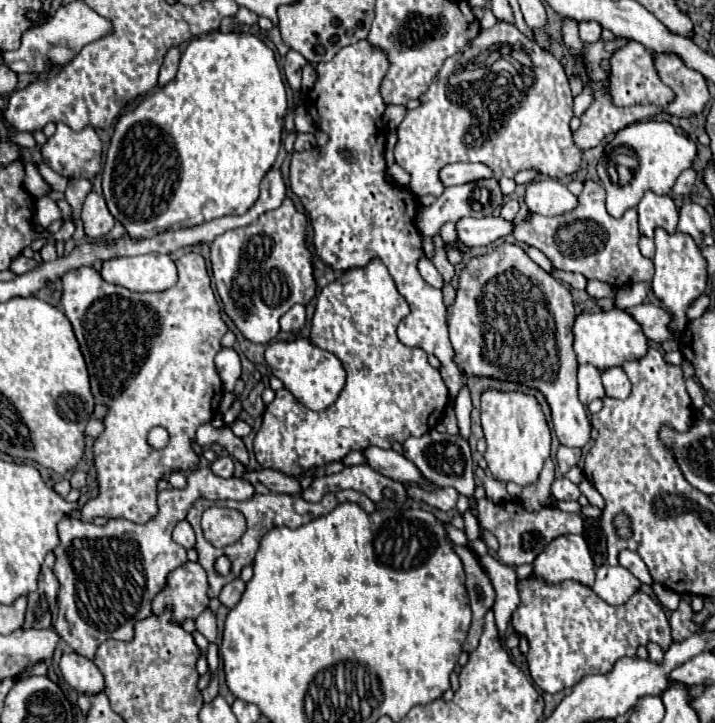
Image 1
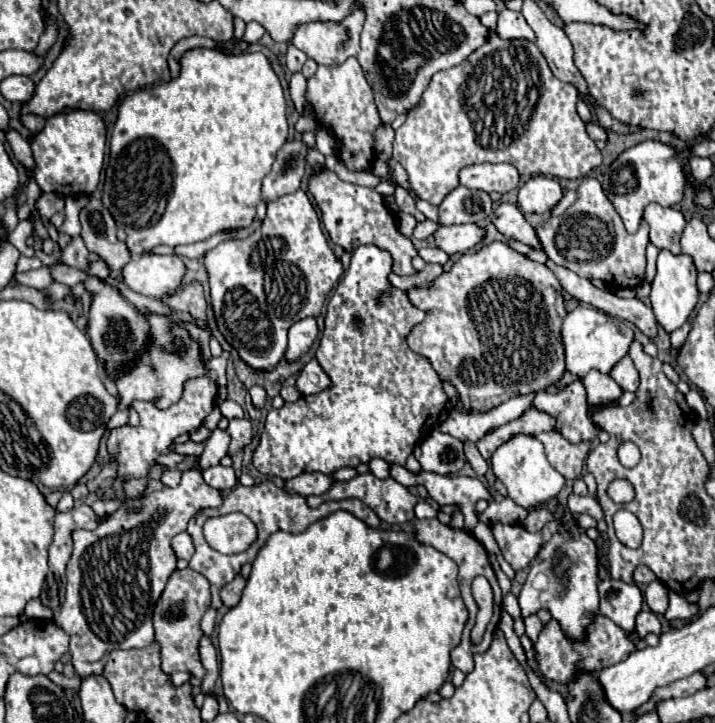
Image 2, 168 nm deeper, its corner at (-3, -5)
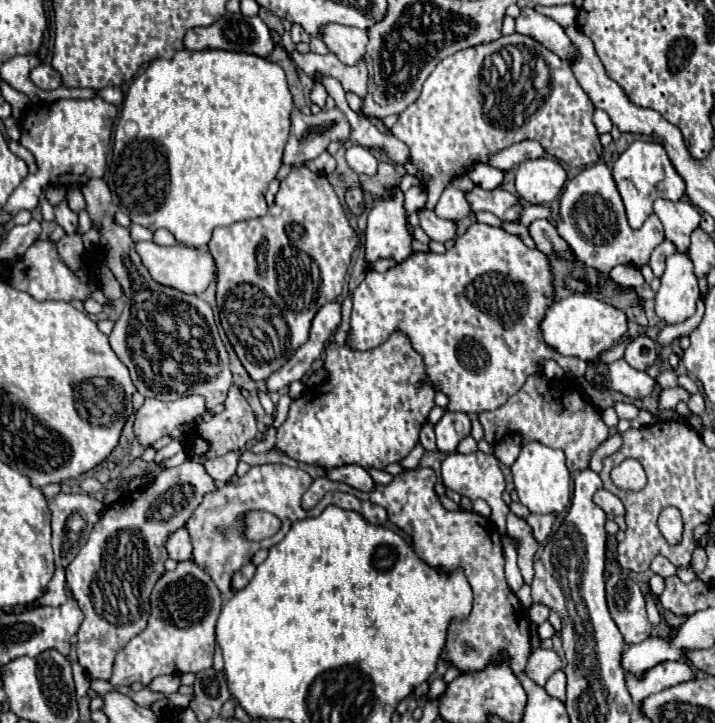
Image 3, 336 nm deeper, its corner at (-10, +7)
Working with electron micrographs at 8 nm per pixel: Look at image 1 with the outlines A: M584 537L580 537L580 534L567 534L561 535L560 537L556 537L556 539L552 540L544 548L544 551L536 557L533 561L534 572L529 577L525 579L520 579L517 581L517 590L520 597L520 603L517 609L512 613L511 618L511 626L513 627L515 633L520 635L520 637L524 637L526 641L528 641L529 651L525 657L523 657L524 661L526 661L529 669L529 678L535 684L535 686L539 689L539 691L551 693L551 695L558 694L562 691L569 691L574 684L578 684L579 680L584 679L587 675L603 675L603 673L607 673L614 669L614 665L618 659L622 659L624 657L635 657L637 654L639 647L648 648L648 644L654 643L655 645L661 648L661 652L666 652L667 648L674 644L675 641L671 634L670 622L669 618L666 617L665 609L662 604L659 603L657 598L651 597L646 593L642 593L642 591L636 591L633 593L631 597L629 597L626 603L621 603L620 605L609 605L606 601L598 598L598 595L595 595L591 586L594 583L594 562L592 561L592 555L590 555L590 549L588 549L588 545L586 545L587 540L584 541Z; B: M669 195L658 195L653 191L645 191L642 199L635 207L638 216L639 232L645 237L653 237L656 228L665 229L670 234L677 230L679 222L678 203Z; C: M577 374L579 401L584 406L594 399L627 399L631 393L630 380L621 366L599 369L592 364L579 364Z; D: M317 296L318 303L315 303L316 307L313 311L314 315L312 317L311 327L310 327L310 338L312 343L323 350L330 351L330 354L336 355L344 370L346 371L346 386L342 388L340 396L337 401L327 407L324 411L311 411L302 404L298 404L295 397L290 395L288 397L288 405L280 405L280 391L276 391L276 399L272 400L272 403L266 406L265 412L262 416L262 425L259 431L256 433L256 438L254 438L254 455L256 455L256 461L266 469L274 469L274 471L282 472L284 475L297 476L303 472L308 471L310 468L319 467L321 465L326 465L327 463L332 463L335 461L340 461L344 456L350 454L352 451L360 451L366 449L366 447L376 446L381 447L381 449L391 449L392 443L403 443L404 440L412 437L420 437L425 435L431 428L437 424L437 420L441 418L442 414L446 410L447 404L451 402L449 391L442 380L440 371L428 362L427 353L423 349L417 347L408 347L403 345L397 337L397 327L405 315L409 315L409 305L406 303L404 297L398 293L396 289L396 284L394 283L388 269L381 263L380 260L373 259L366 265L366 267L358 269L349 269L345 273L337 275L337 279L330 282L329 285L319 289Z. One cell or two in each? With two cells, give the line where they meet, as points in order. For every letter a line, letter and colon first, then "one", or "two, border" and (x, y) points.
A: two, border (533, 574), (542, 577), (548, 582), (572, 579), (590, 587)
B: one
C: two, border (602, 369), (600, 379), (605, 397)
D: one

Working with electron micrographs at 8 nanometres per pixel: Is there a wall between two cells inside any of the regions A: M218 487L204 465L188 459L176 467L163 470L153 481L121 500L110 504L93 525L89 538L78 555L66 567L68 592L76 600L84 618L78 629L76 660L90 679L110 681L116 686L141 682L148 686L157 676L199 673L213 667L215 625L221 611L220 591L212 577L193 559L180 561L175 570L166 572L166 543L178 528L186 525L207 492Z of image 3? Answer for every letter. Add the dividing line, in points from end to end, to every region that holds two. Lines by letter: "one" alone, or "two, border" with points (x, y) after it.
A: two, border (166, 572), (151, 589), (147, 626), (115, 656), (110, 680)

